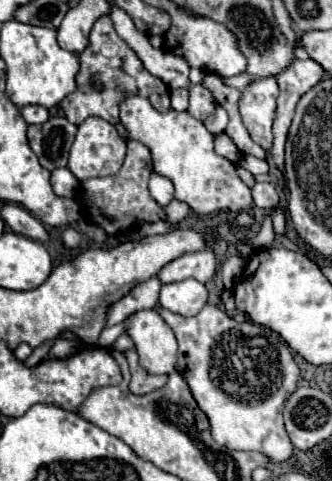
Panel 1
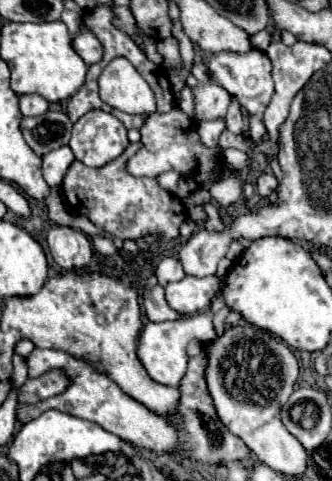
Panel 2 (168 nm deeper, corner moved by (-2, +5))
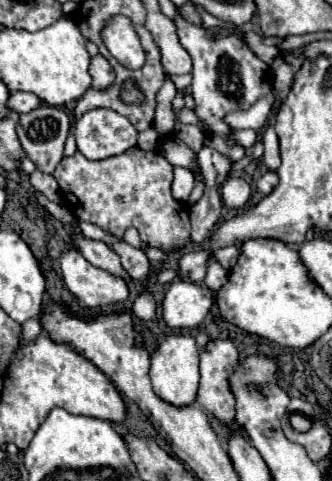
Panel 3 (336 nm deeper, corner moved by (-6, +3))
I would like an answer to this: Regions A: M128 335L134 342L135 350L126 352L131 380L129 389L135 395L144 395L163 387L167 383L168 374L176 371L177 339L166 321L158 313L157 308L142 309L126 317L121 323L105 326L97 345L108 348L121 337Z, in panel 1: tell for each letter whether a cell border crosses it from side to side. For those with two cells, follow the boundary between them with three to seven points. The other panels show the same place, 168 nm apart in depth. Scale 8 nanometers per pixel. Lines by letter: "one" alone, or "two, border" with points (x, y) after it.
A: two, border (135, 349), (138, 362), (149, 372), (167, 375)

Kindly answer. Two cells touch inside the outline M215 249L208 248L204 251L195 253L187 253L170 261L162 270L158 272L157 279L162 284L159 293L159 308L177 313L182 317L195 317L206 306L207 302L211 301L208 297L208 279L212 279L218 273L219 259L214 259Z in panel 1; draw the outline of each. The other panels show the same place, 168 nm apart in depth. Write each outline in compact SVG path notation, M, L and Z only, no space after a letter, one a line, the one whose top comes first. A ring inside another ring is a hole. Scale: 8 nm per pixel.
M208 248L204 251L187 253L170 261L158 272L157 279L160 284L167 285L184 281L184 279L197 279L198 282L208 285L208 279L212 279L218 273L219 259L214 259L215 249Z
M197 279L162 284L158 307L182 317L195 317L211 301L206 288L209 288L208 285L198 282Z

